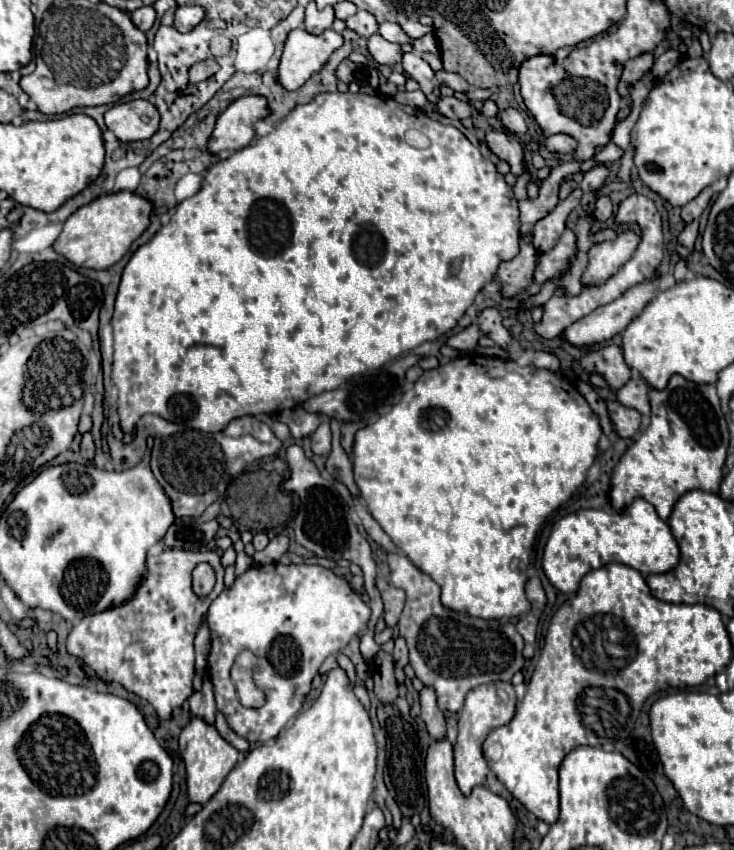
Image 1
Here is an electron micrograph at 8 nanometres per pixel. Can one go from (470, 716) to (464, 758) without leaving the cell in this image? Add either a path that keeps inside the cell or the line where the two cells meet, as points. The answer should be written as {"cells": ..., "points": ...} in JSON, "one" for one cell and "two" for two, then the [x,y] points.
{"cells":"one","points":[[465,736]]}

